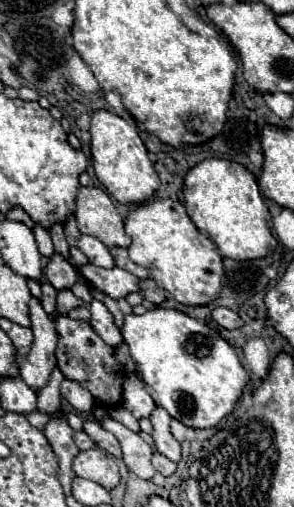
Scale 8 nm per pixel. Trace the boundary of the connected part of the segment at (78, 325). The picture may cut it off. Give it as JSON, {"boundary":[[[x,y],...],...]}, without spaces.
{"boundary":[[[58,317],[56,319],[56,331],[58,331],[58,349],[56,349],[56,359],[58,367],[68,379],[76,379],[82,383],[96,399],[98,405],[102,407],[114,407],[122,401],[122,381],[124,381],[124,371],[120,363],[114,357],[114,349],[106,345],[90,327],[88,321],[80,319],[70,319],[70,317]]]}

